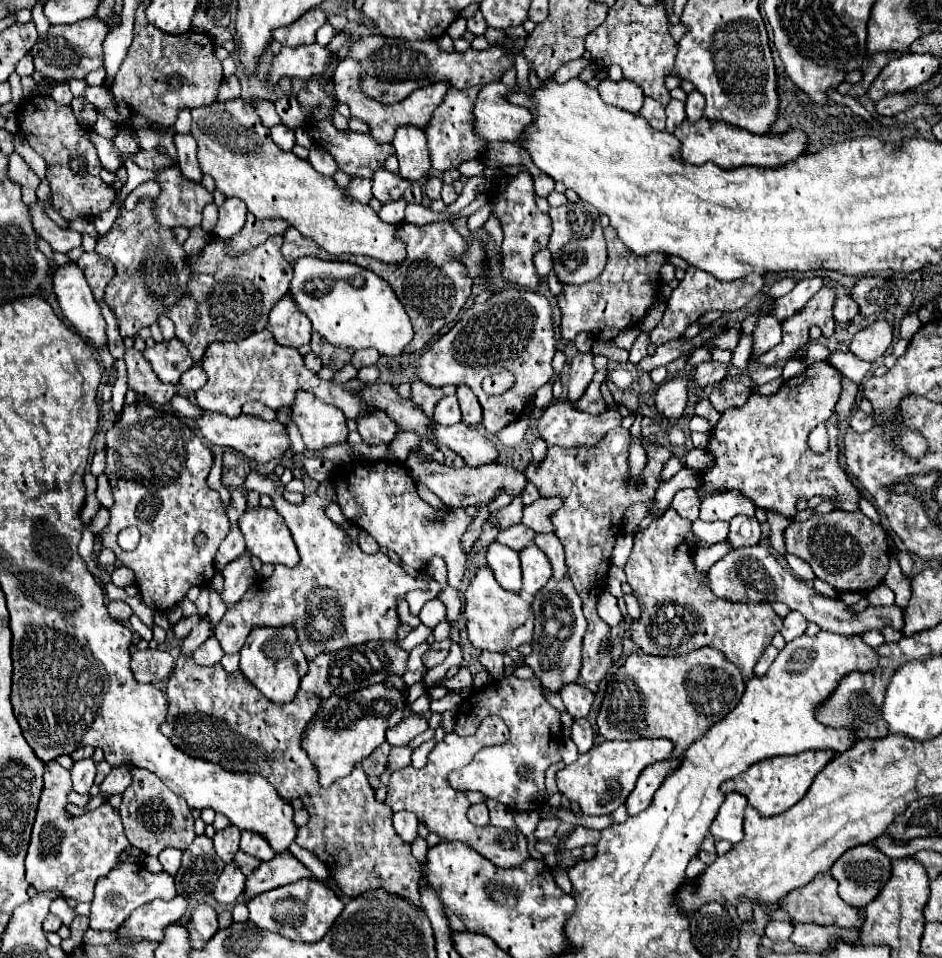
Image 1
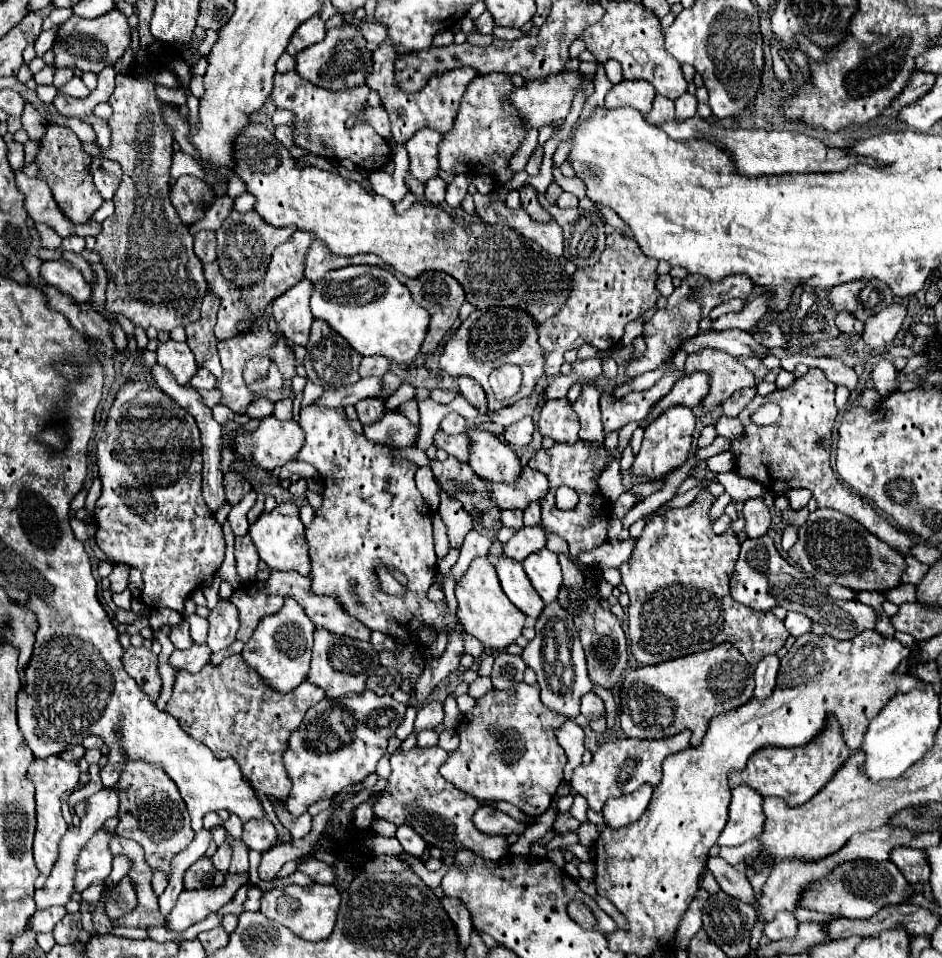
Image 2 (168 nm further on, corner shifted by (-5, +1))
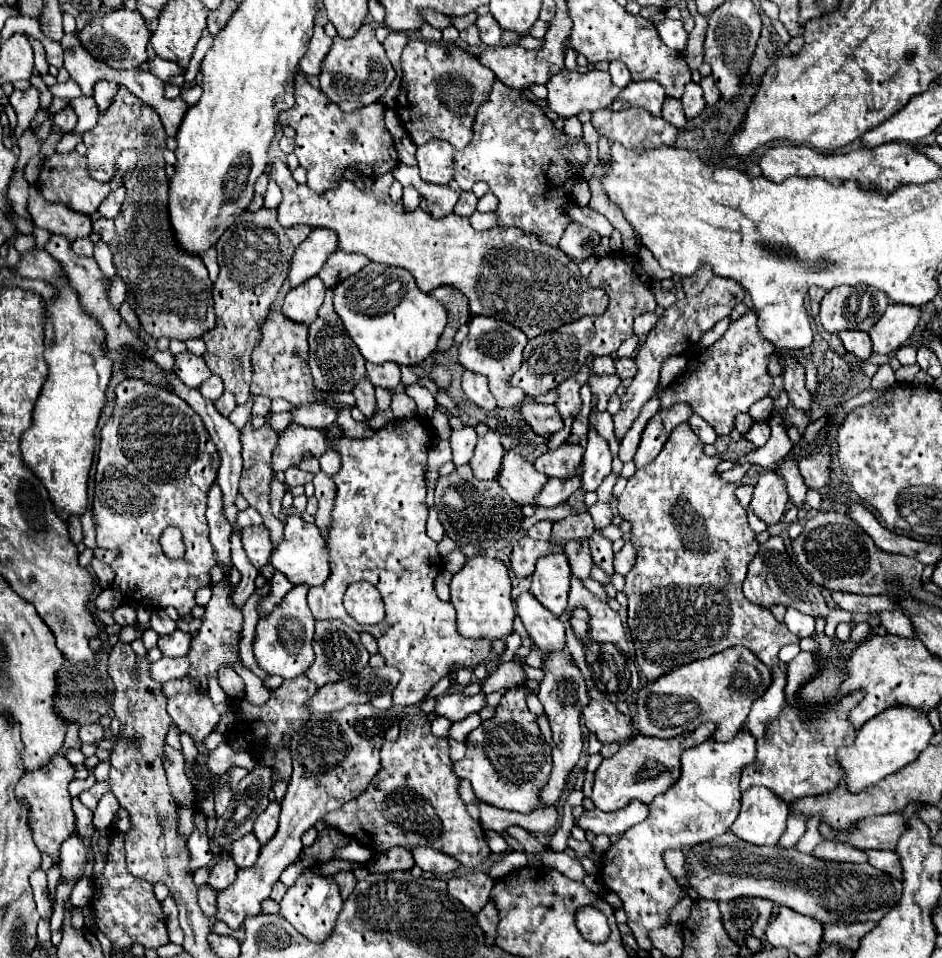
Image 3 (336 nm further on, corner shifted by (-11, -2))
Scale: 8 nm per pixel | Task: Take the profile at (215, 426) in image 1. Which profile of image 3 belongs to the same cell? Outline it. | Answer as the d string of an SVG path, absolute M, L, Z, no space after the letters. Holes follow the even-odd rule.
M288 424L282 432L278 432L278 444L272 452L272 470L284 472L290 466L298 466L306 450L312 450L314 456L324 454L326 446L320 430L304 428L300 424Z

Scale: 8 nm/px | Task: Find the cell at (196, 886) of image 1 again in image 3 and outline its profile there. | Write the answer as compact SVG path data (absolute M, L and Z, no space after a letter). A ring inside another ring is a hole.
M202 884L200 892L198 892L198 904L200 904L202 912L210 918L214 916L214 900L216 900L216 890L208 888L208 884Z

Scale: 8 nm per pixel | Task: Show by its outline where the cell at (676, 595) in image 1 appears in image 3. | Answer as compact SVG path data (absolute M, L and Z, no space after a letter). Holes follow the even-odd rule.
M688 422L678 424L670 432L662 452L628 478L618 498L618 512L632 524L632 544L638 550L636 566L626 574L624 586L624 594L628 596L628 626L632 630L636 662L650 682L688 662L722 652L728 646L744 646L772 668L778 666L782 646L800 642L770 610L748 602L742 594L746 566L758 552L758 542L748 526L746 510L734 494L738 484L726 484L720 476L714 476L714 468L721 461L720 455L719 460L704 456L702 440L692 432Z

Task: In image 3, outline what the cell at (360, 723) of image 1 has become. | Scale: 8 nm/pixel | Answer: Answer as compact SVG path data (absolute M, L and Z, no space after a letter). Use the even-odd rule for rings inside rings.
M370 702L348 704L330 714L312 714L308 724L292 734L293 771L282 800L278 832L261 847L256 864L238 870L236 882L218 892L214 918L236 930L242 926L246 916L260 914L260 904L270 896L272 884L280 878L282 870L300 856L302 834L328 812L340 808L368 788L372 778L380 772L380 746L398 736L400 714L394 710L378 710Z

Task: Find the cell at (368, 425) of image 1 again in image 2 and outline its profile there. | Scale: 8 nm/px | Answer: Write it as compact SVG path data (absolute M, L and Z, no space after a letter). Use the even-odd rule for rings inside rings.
M374 397L358 401L354 407L356 407L356 413L358 413L360 423L364 423L364 425L376 423L376 421L380 421L386 415L384 403L380 399L374 399Z

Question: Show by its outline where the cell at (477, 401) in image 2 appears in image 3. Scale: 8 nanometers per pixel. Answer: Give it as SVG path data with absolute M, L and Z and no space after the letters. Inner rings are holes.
M464 370L462 388L464 388L464 394L474 404L478 404L480 408L484 408L484 410L494 410L496 408L496 398L488 390L488 378L486 376L480 376L480 374Z

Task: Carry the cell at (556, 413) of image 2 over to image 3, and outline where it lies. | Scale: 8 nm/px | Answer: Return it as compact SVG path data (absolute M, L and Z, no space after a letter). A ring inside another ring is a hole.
M524 402L518 412L534 428L534 432L540 436L552 436L564 428L564 420L560 418L556 406Z

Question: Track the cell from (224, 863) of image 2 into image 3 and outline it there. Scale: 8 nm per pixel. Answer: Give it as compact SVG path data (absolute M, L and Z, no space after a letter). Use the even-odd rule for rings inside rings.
M226 860L226 862L218 862L212 872L210 872L210 878L208 878L208 884L216 890L222 890L226 886L230 886L234 880L236 880L236 864L234 860Z

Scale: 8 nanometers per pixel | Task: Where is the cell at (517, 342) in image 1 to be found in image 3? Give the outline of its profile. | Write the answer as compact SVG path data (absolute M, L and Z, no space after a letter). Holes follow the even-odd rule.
M472 316L470 332L458 348L458 362L466 370L482 374L490 380L490 390L492 390L494 398L498 400L500 408L518 408L518 406L522 406L526 394L520 388L510 388L508 376L512 376L512 372L516 372L516 368L520 368L522 352L524 352L526 344L528 344L528 336L520 328L516 328L508 322L496 320L496 318Z

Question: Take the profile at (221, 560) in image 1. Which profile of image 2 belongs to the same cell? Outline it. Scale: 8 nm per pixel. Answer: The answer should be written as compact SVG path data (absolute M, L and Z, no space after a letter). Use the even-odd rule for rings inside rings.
M250 491L238 505L232 505L232 509L230 509L230 513L228 513L228 523L230 523L230 527L232 527L232 531L234 531L234 535L244 535L244 533L248 533L248 519L246 519L246 513L250 511L250 507L254 505L254 501L256 501L256 493L254 491Z

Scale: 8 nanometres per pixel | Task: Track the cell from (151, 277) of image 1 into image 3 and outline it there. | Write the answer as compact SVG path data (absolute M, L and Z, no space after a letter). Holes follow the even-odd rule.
M120 86L112 106L106 114L100 114L98 124L84 132L84 144L88 146L88 170L92 178L108 182L109 175L116 174L116 156L122 150L136 150L138 164L122 178L126 182L126 200L120 214L114 220L98 218L94 232L110 246L116 274L126 282L126 302L136 312L142 330L152 338L176 338L190 340L200 338L214 328L214 302L212 282L200 256L184 252L174 236L168 212L168 176L166 176L166 130L160 128L160 116L138 96L132 96L128 88Z

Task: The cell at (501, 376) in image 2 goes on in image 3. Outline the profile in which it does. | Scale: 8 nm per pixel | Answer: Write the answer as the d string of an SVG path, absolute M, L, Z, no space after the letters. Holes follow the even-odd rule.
M612 252L598 258L598 264L588 276L592 288L602 288L610 302L602 316L582 316L570 324L564 324L552 332L544 332L532 338L524 348L524 360L520 370L510 378L510 386L522 388L528 396L540 396L556 388L562 380L570 378L574 364L584 364L588 354L610 356L618 346L632 336L632 322L638 314L654 312L656 298L652 294L652 278L640 268L636 256L624 252Z

